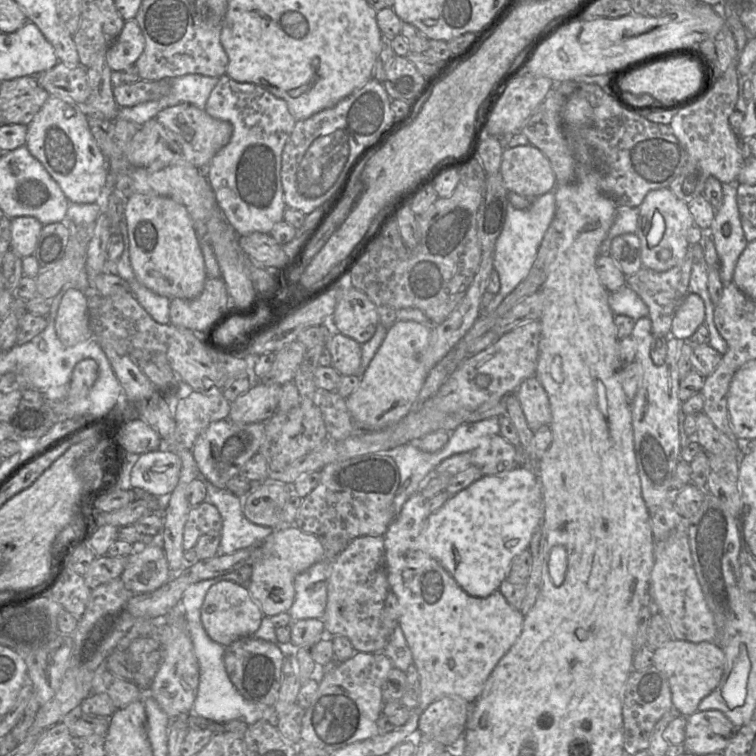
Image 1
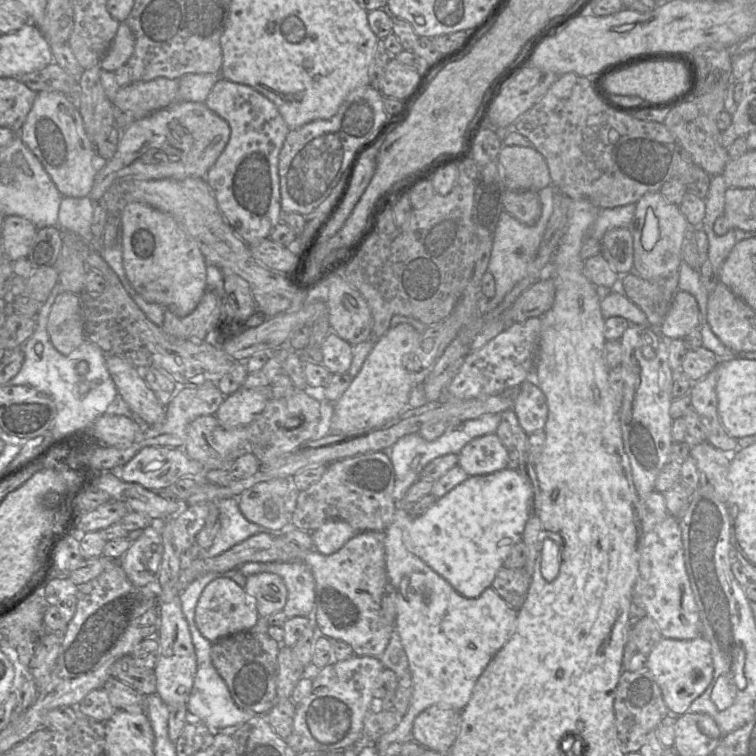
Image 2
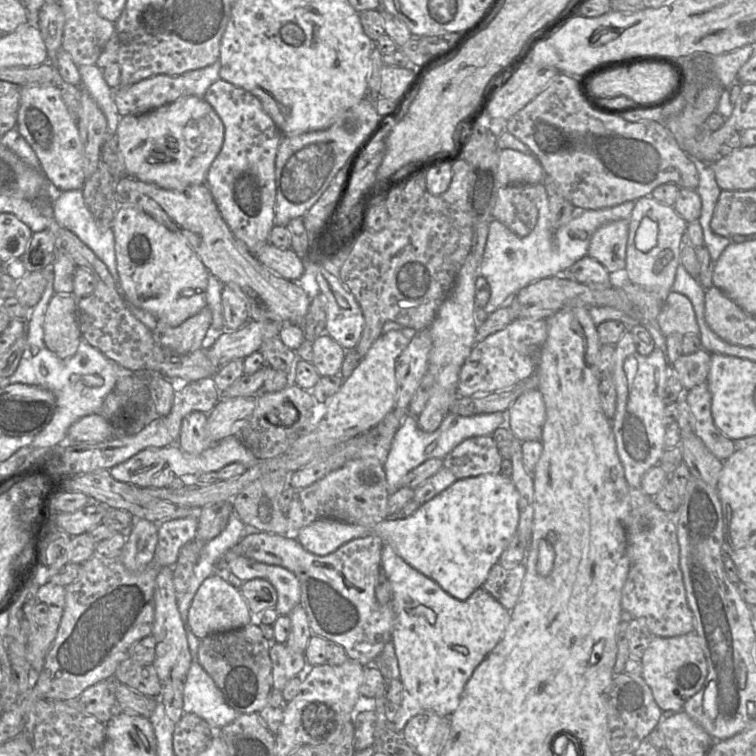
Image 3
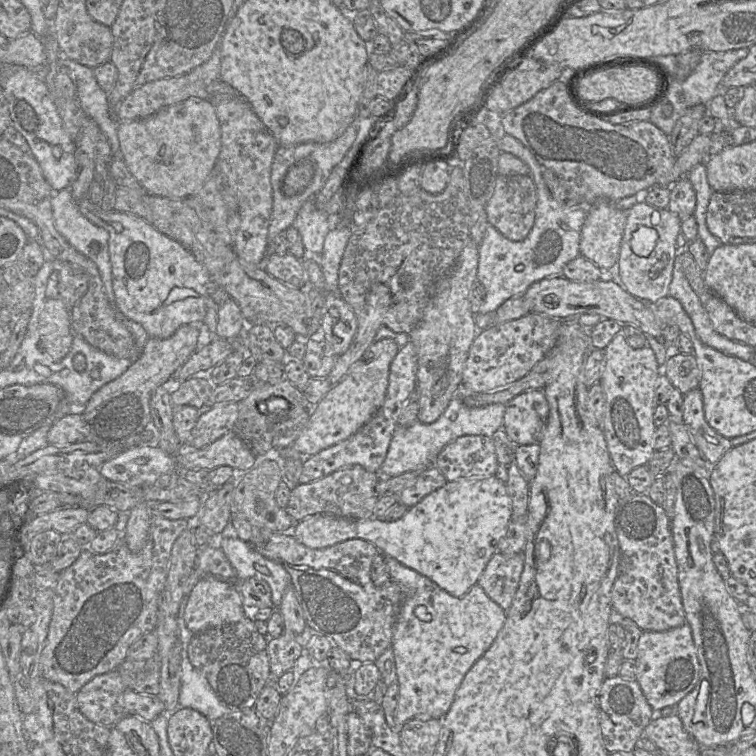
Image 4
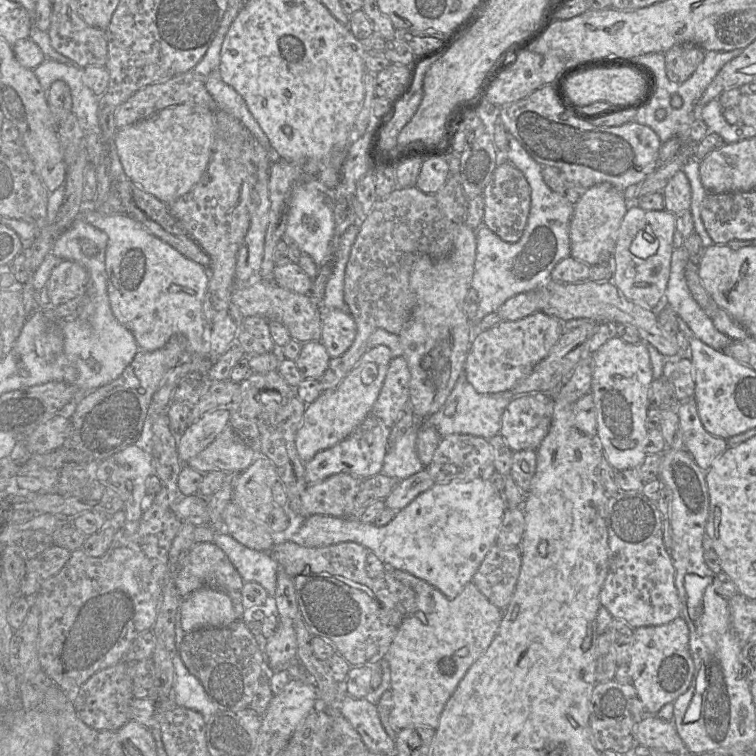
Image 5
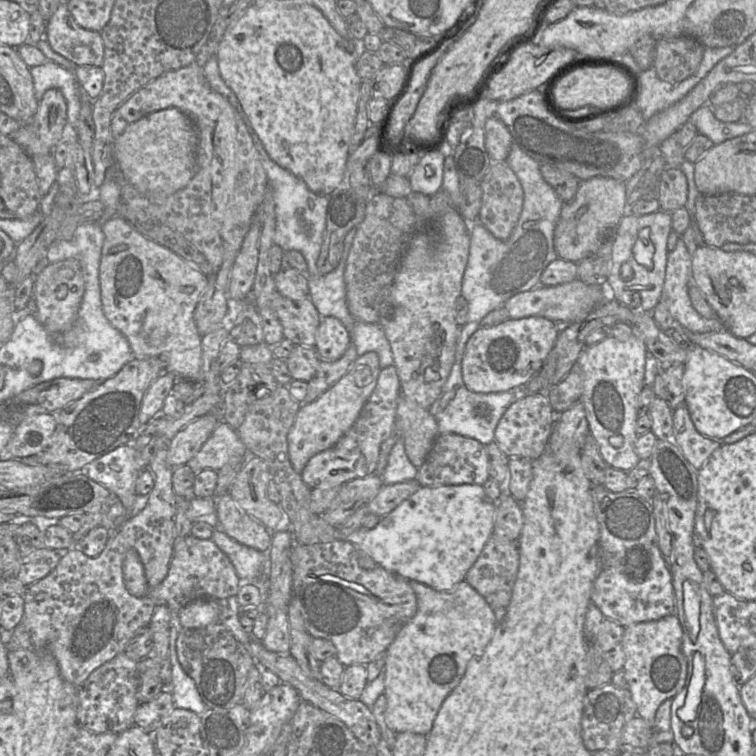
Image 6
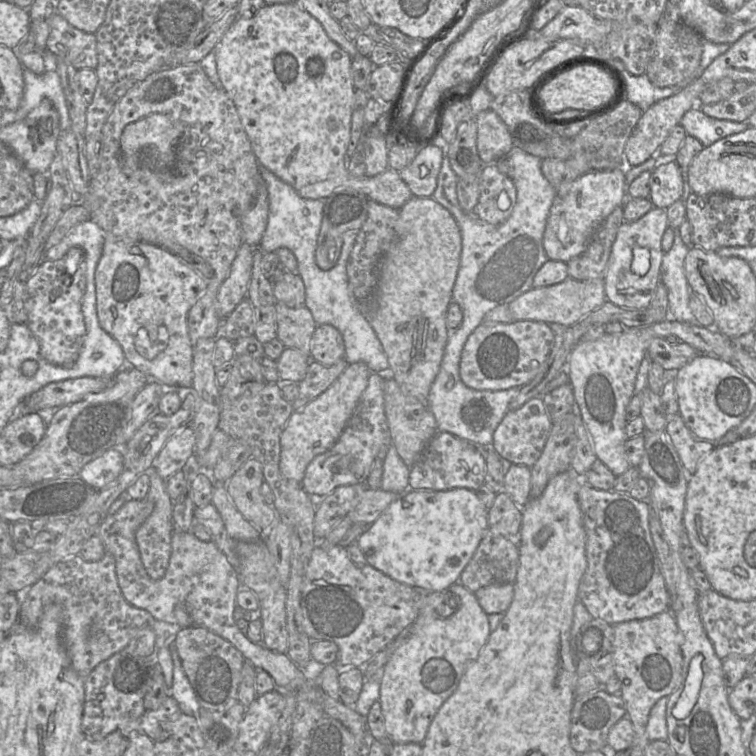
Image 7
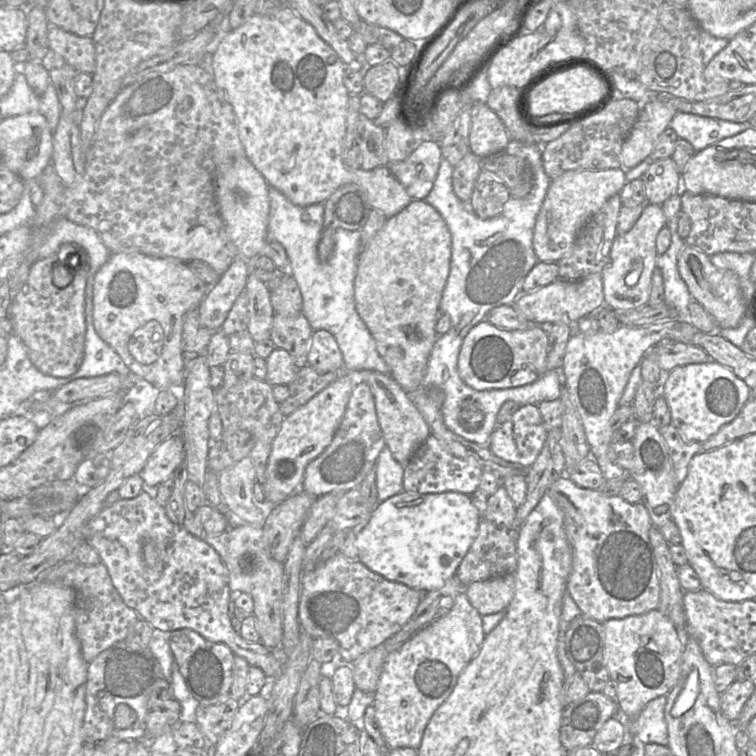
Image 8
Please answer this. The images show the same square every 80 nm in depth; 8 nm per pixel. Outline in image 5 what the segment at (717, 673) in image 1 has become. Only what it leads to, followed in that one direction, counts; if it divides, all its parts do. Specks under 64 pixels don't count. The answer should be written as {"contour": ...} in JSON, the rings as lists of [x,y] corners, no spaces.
{"contour":[[[682,617],[657,626],[634,629],[634,642],[627,663],[631,684],[647,715],[656,715],[667,703],[673,703],[690,687],[695,665],[689,648],[689,629]]]}

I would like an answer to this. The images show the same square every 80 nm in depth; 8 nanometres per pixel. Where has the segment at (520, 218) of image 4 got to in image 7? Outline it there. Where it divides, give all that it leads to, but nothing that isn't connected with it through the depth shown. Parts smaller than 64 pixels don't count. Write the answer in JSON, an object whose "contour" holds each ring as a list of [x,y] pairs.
{"contour":[[[496,164],[483,165],[479,191],[473,214],[492,225],[505,222],[516,204],[517,191],[512,179],[500,172]]]}

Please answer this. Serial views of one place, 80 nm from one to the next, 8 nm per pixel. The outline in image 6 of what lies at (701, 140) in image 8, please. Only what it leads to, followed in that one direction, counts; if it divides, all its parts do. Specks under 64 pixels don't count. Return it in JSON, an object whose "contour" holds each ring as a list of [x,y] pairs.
{"contour":[[[703,105],[689,118],[697,129],[698,134],[708,137],[714,145],[721,144],[727,140],[743,136],[752,128],[746,122],[726,123],[715,118],[712,107]]]}

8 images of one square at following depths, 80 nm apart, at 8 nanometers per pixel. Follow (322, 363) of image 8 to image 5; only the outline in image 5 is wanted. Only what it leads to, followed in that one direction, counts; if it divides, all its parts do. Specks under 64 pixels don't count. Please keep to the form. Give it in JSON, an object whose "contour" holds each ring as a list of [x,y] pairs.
{"contour":[[[321,308],[321,338],[330,358],[342,355],[352,344],[356,324],[348,310]]]}

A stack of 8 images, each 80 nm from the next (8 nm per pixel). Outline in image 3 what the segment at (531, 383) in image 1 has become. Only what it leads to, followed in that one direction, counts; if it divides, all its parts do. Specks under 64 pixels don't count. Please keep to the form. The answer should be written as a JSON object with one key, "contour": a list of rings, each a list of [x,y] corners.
{"contour":[[[538,388],[521,394],[506,411],[507,421],[504,425],[519,441],[541,441],[546,405]]]}

